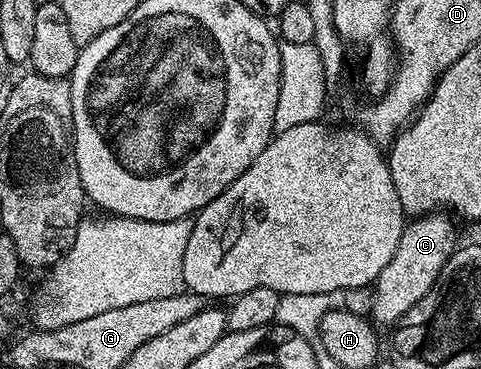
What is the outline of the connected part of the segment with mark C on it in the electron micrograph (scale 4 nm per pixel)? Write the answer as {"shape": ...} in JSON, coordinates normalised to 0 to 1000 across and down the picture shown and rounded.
{"shape":[[[909,572],[886,577],[879,588],[850,596],[836,626],[836,648],[802,724],[786,743],[771,775],[778,832],[769,851],[771,867],[784,883],[821,883],[902,778],[919,724],[936,705],[952,672],[948,656],[948,610],[929,575]]]}

